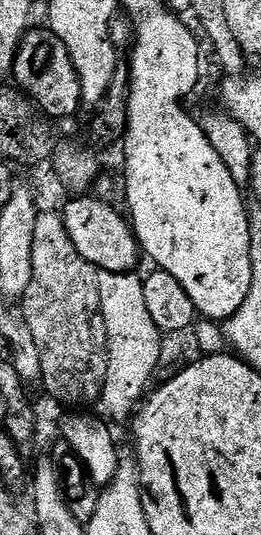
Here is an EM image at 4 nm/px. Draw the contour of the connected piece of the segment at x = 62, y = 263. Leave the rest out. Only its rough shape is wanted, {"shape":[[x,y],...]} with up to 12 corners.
{"shape":[[38,214],[23,314],[45,391],[88,408],[107,381],[98,268]]}

